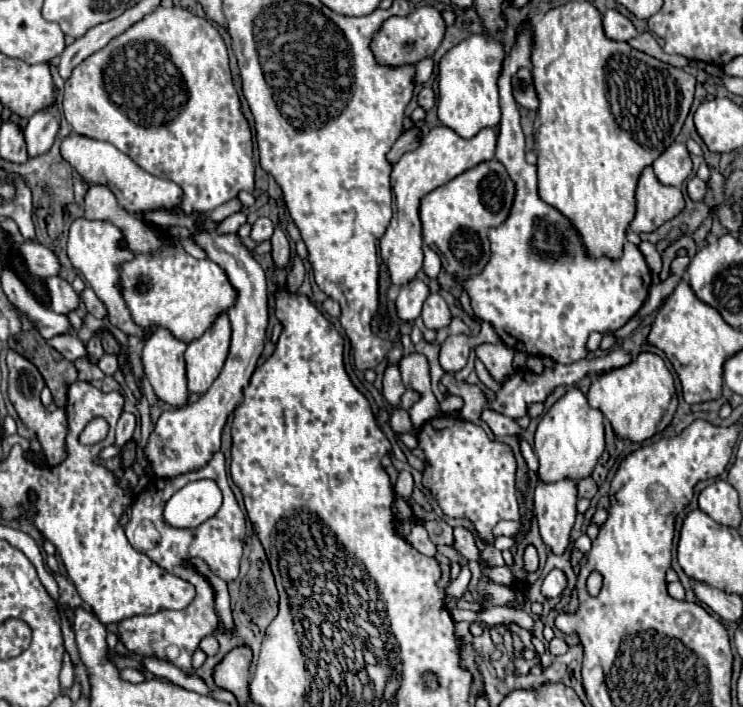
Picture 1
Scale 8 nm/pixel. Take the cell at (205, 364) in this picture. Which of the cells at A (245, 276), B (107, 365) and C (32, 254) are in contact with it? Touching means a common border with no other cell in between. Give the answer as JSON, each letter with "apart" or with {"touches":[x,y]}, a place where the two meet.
{"A":{"touches":[226,356]},"B":"apart","C":"apart"}

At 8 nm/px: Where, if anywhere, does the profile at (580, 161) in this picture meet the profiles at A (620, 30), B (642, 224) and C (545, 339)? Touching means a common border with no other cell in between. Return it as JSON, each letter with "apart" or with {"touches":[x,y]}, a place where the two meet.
{"A":{"touches":[606,35]},"B":{"touches":[634,195]},"C":{"touches":[572,224]}}

